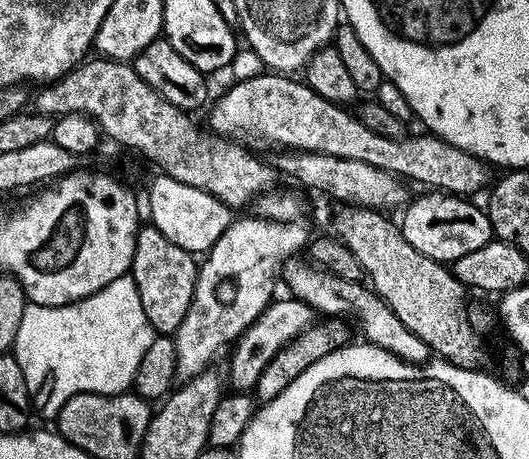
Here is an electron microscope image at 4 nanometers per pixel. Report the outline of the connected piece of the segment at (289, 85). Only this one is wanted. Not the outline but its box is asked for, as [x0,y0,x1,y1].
[209,74,491,198]

